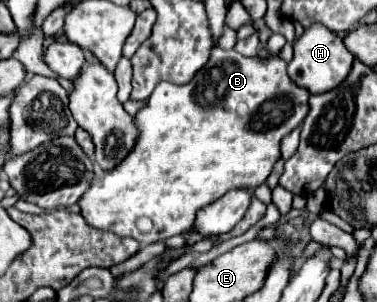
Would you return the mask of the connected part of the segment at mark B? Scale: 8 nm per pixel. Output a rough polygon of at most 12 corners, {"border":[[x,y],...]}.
{"border":[[216,45],[78,201],[145,247],[256,189],[310,93]]}

